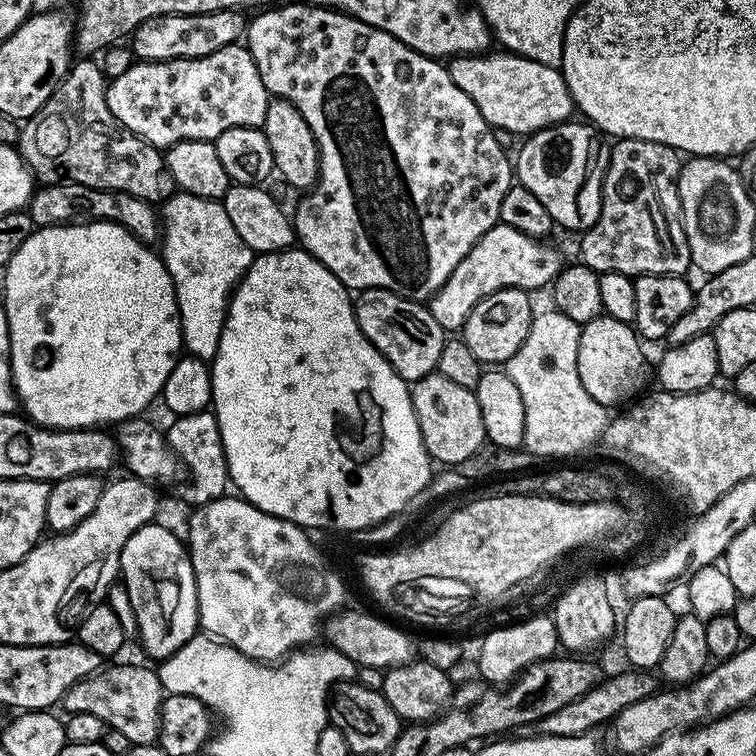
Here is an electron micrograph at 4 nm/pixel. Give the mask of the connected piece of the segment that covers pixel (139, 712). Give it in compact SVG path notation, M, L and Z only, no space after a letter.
M116 664L80 680L64 696L62 708L68 714L95 714L114 730L122 730L133 744L157 743L160 735L160 707L165 698L159 671L155 667L143 668L140 664Z

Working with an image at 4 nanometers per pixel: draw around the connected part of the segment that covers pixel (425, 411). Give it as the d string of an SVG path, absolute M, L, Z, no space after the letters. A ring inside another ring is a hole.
M433 374L415 381L410 388L414 414L422 434L422 442L437 465L459 466L462 458L470 458L474 450L486 443L482 410L473 389L457 386L450 378Z

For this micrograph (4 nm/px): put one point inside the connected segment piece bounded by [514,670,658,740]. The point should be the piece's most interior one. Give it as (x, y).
(604, 701)

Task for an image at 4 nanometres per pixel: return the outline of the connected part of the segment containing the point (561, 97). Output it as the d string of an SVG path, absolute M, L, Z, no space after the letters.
M507 50L489 51L478 56L458 56L447 65L450 78L478 106L482 118L493 129L527 137L543 128L573 119L572 95L560 68L542 66L525 56Z

